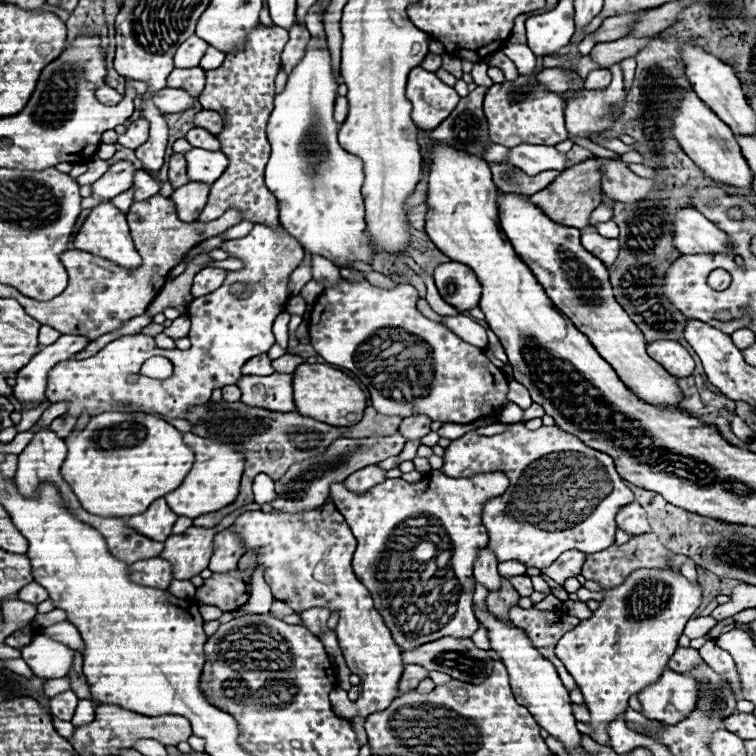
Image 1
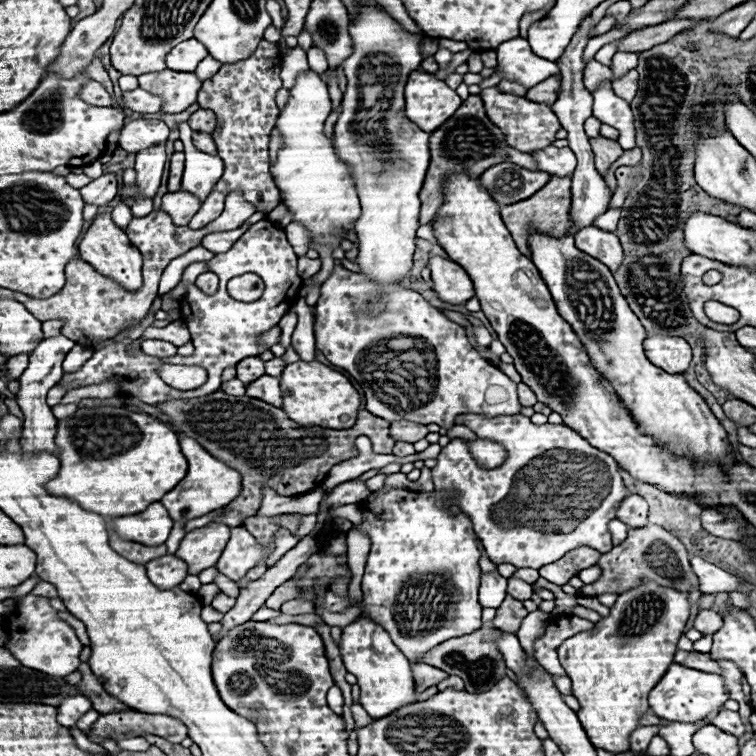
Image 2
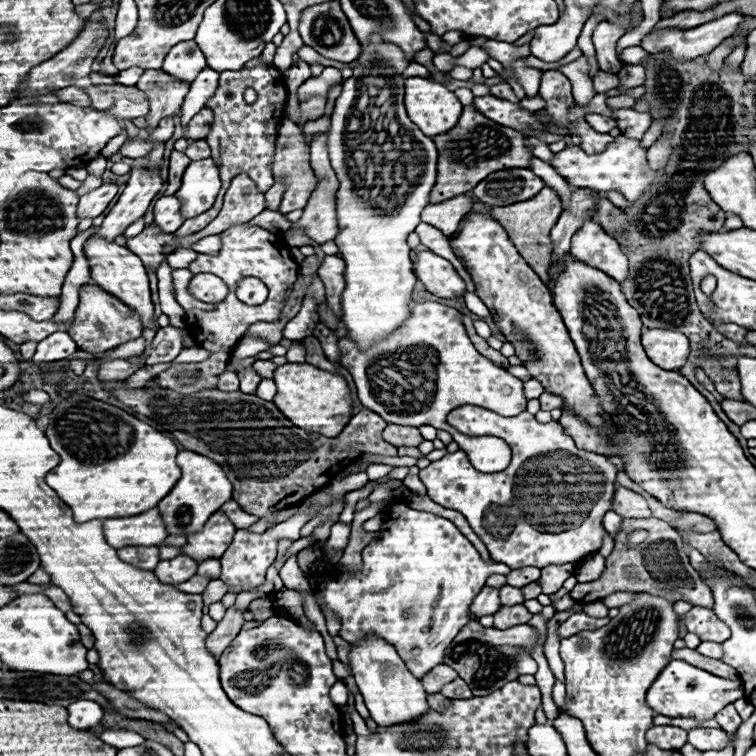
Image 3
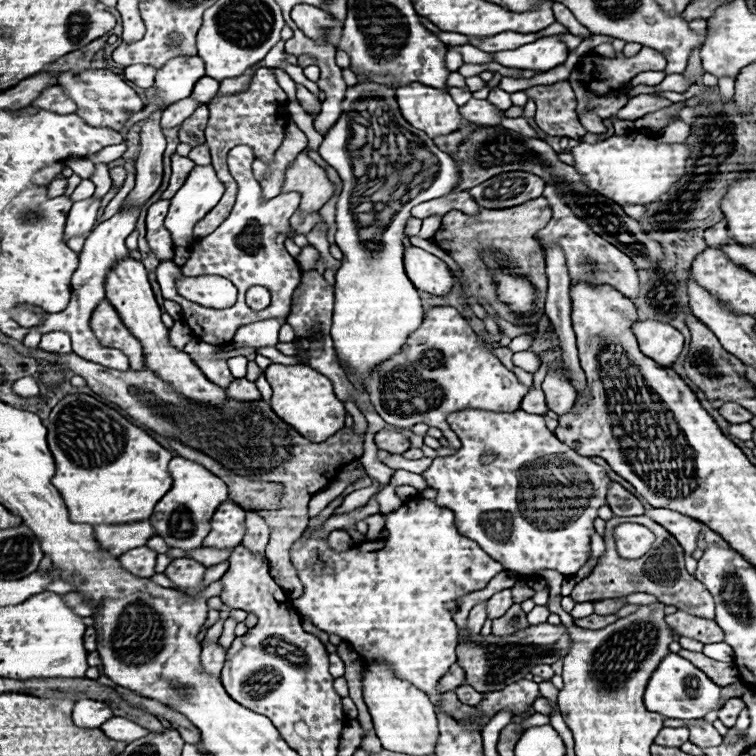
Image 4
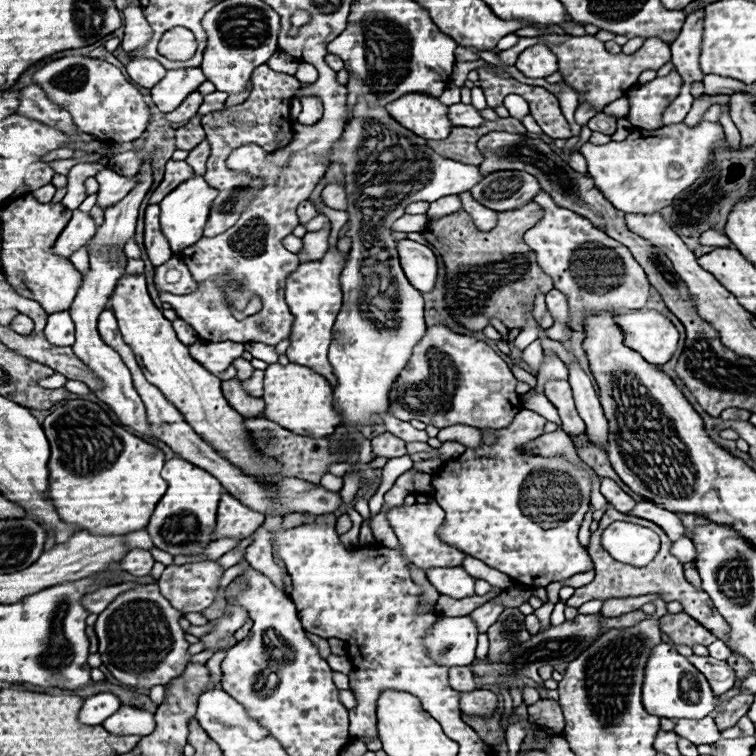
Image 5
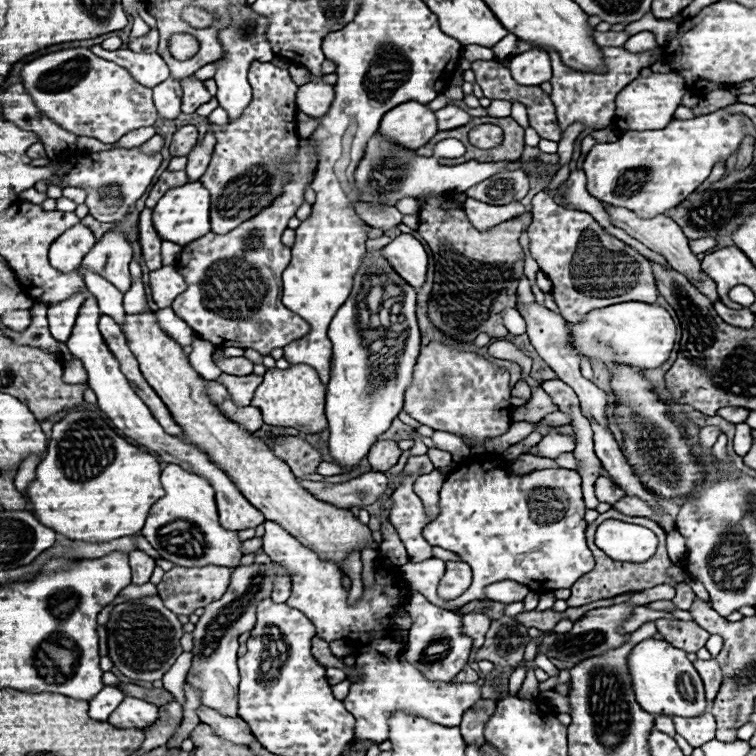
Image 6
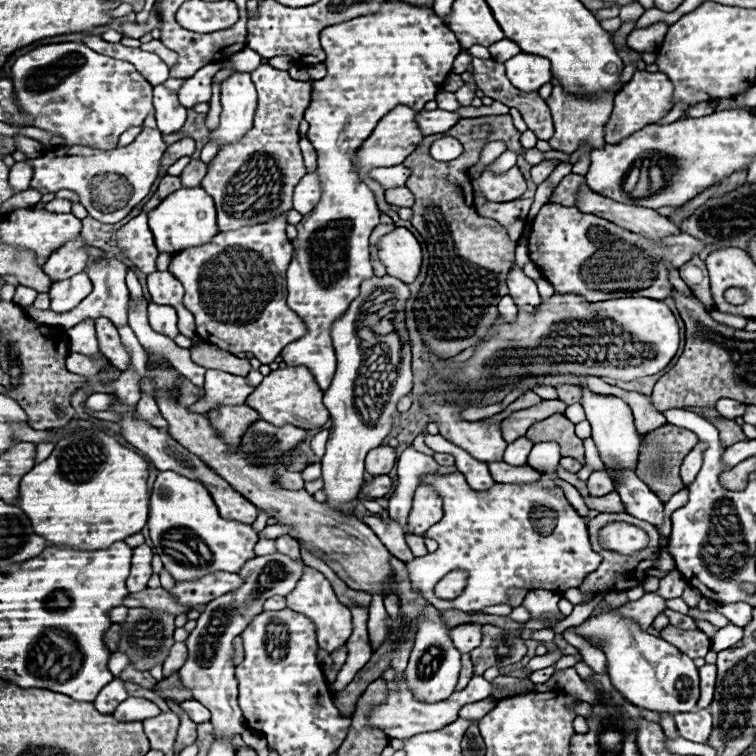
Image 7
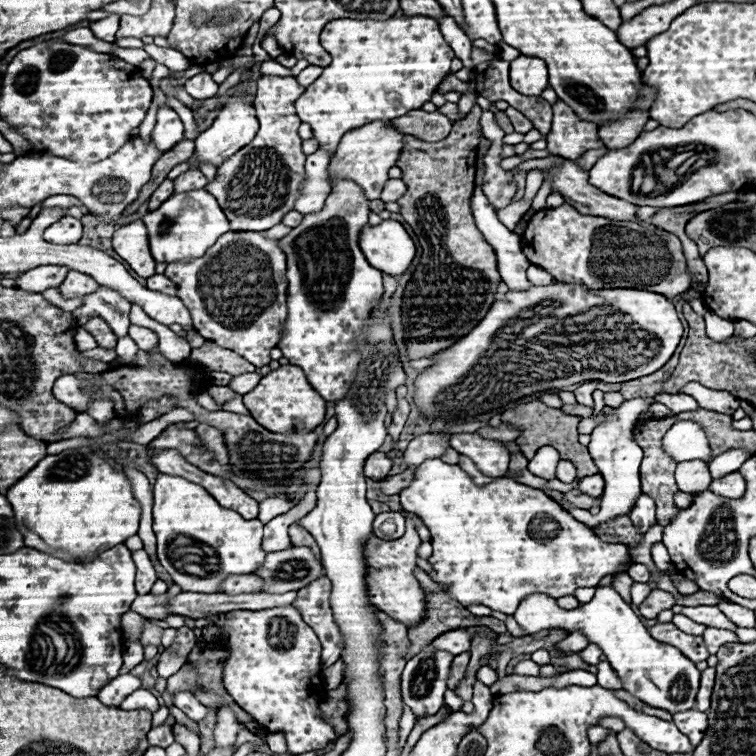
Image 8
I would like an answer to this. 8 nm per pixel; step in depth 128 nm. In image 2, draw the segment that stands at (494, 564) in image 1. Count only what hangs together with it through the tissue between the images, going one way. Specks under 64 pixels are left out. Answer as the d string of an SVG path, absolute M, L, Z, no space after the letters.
M496 570L482 572L480 578L480 604L488 608L498 608L506 596L506 578L502 578Z

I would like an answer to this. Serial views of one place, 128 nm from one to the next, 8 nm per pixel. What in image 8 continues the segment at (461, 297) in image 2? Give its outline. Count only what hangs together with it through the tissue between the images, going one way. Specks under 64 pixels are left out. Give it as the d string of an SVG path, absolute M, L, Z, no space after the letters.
M384 220L376 228L364 228L360 236L360 248L366 260L384 274L402 276L416 256L410 234L396 220Z

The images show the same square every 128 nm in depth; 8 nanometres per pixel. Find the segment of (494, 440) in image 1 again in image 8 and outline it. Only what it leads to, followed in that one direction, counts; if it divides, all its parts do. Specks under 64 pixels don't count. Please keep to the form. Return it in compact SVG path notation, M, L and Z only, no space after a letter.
M434 458L434 460L426 460L424 464L418 466L412 484L410 484L406 490L400 492L400 500L402 500L404 510L406 510L406 512L414 512L414 514L418 514L418 516L422 518L422 522L428 526L430 534L432 534L432 546L434 546L434 552L432 552L432 556L428 558L428 562L430 562L430 566L432 566L430 578L432 578L432 580L434 580L444 592L448 592L450 598L458 600L462 606L482 604L482 606L488 606L488 608L498 610L498 612L504 612L504 614L514 614L514 610L518 608L520 600L524 600L524 598L530 596L530 594L540 592L540 594L548 594L548 596L552 596L552 598L570 596L570 594L574 594L576 588L598 586L600 578L604 578L606 574L622 572L622 570L628 568L630 562L632 562L630 556L628 556L628 548L626 548L624 544L606 544L606 542L598 540L598 538L594 536L594 532L592 532L586 524L574 520L574 518L572 518L562 506L558 506L558 504L556 504L552 498L548 498L542 490L536 490L536 488L524 486L524 484L518 484L518 482L514 482L512 478L496 478L494 482L490 482L490 484L486 484L486 486L480 488L480 486L476 486L476 484L472 482L472 478L470 478L464 470L460 470L460 466L444 464L444 462L438 460L438 458Z

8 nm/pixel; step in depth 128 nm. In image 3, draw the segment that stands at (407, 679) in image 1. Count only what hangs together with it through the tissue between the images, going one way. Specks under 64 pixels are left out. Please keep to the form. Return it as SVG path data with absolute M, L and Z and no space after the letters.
M438 664L436 668L432 668L430 672L426 672L426 674L422 676L422 684L424 684L424 690L426 690L428 694L434 694L434 692L438 692L444 684L452 682L454 678L456 678L456 670L448 668L446 664Z

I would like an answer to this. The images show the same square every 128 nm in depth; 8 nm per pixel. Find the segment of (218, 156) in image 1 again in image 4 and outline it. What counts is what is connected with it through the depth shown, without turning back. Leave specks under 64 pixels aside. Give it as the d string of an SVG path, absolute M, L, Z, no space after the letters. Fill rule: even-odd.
M204 76L204 78L194 86L190 98L198 100L198 104L208 104L208 102L216 96L216 92L218 92L218 84L220 84L220 82L216 82L214 78ZM196 166L190 176L186 178L184 186L174 194L174 198L170 200L170 208L168 208L168 216L164 220L166 228L172 234L172 240L176 246L190 246L194 242L192 238L192 228L194 224L208 212L214 208L214 204L220 200L220 196L224 194L224 184L216 178L214 168L208 166Z

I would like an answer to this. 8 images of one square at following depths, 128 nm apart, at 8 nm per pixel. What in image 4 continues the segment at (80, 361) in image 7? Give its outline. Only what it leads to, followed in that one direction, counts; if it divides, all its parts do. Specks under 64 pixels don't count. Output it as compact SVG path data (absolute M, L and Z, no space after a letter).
M31 376L17 380L12 388L14 393L24 398L29 398L39 393L39 383Z

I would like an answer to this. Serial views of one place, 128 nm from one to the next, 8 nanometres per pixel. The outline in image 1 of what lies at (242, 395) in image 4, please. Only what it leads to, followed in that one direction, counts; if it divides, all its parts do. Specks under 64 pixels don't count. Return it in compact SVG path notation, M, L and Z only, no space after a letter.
M260 354L250 358L244 366L242 366L242 374L258 374L258 376L268 376L272 374L272 360L268 358L268 354Z

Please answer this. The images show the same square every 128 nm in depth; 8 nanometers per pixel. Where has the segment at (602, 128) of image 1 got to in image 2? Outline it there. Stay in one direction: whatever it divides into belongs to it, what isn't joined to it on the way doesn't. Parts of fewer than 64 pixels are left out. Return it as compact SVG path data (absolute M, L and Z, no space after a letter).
M616 52L614 58L612 58L612 64L610 64L610 68L612 68L612 80L622 78L636 64L638 64L638 54L634 54L634 52Z

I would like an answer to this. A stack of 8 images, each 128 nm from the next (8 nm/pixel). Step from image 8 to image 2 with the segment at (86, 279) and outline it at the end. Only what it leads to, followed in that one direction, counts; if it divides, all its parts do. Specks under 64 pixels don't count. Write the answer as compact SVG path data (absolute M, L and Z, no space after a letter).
M56 336L56 338L42 340L36 346L36 350L30 354L28 368L18 378L20 392L16 394L16 400L18 400L18 406L22 408L22 412L26 416L24 418L24 430L22 430L22 436L24 436L22 438L22 450L26 454L30 454L30 452L48 452L48 454L54 454L54 456L60 458L60 448L54 442L54 436L56 436L56 418L52 414L52 408L46 404L46 394L48 394L48 390L52 386L56 386L60 382L64 356L70 352L70 348L74 344L76 342L68 340L66 336Z

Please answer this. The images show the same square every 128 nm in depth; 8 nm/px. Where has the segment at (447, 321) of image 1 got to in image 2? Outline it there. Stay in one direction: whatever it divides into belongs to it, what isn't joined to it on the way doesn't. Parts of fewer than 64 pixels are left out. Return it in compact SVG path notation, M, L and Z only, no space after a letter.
M472 324L470 328L472 328L472 334L474 334L478 346L490 346L492 336L490 336L490 332L488 332L484 326L474 326L474 324Z

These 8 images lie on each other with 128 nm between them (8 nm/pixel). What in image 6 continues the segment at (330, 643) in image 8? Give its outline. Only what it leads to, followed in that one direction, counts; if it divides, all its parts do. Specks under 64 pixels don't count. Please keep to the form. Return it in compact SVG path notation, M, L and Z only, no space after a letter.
M266 520L264 528L264 552L292 572L292 596L286 604L304 612L304 616L316 626L318 638L327 642L344 638L356 646L356 672L362 674L362 678L350 684L350 694L344 700L346 710L356 718L354 738L372 740L374 744L384 742L388 738L388 716L396 710L424 716L446 728L460 726L462 714L480 698L480 686L428 680L406 660L406 644L396 642L394 630L384 630L382 626L382 618L392 618L396 608L410 596L402 574L396 570L380 570L378 562L374 562L374 584L364 588L364 594L356 604L348 604L348 590L342 586L344 574L338 564L320 560L312 548L300 544L300 540L272 520Z

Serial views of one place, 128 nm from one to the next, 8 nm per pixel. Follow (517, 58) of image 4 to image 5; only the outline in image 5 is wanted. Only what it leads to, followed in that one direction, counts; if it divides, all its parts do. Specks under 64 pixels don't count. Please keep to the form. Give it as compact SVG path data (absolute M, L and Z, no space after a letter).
M534 44L520 52L514 66L528 78L546 78L558 70L556 54L544 44Z

